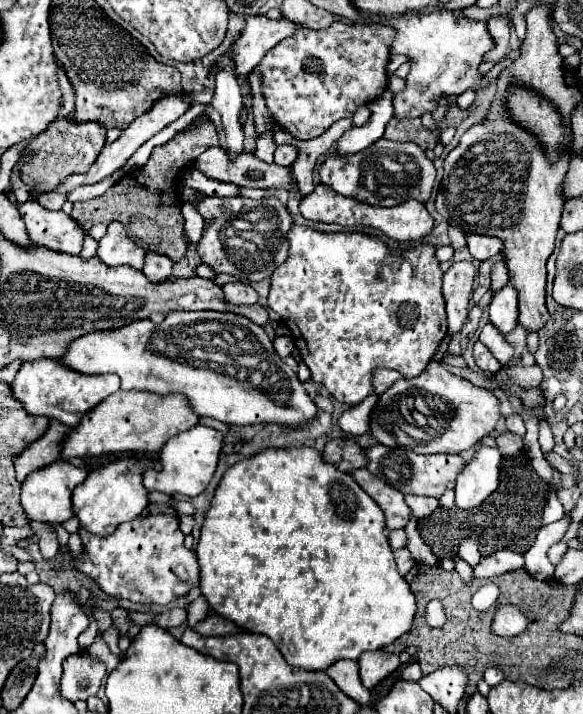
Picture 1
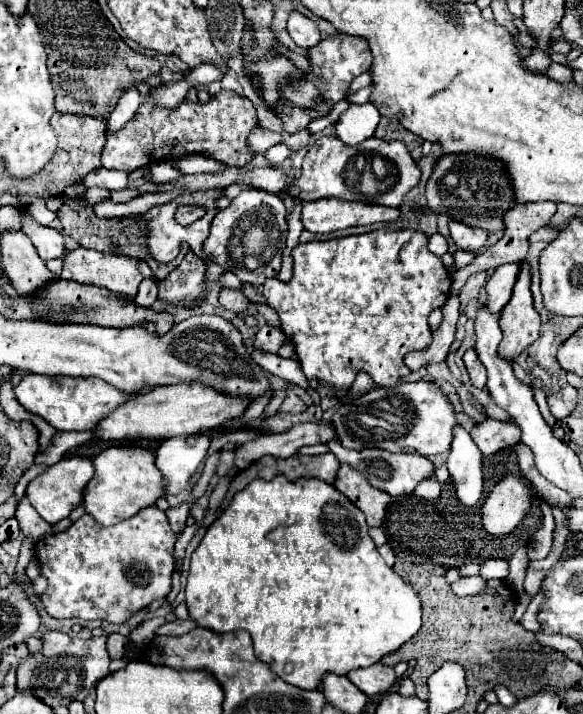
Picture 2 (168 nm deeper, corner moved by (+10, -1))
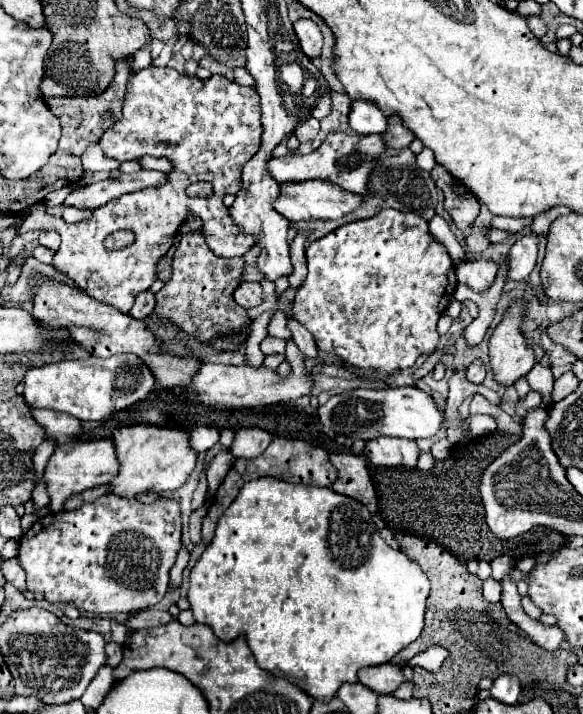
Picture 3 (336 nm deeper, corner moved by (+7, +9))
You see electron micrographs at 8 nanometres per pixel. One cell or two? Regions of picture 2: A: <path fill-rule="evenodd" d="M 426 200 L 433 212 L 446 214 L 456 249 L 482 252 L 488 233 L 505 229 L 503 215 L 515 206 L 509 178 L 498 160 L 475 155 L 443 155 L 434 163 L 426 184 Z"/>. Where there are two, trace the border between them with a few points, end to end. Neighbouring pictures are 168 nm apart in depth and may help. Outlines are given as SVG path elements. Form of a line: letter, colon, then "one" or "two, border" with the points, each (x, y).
A: two, border (450, 219), (455, 218), (466, 224), (480, 227), (487, 233)

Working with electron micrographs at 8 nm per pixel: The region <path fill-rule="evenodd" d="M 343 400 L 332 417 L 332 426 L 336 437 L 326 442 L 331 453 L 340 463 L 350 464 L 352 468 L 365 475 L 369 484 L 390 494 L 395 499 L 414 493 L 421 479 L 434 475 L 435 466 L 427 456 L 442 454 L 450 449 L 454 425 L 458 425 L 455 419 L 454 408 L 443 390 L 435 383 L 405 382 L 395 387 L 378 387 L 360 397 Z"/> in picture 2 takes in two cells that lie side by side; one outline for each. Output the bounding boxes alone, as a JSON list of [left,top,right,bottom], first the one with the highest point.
[[332,382,455,456],[326,437,435,499]]

